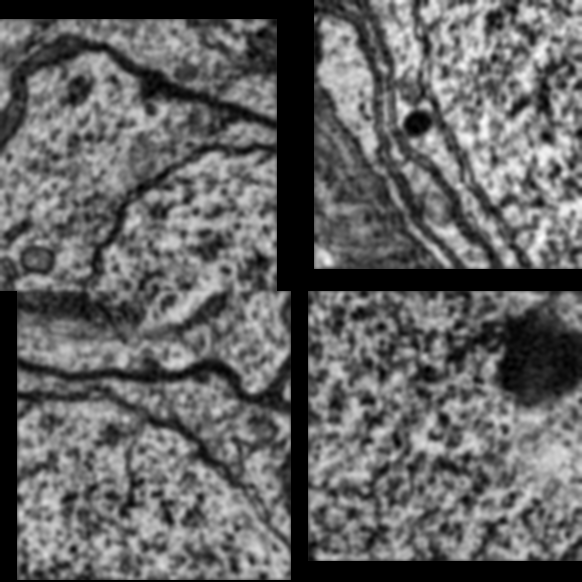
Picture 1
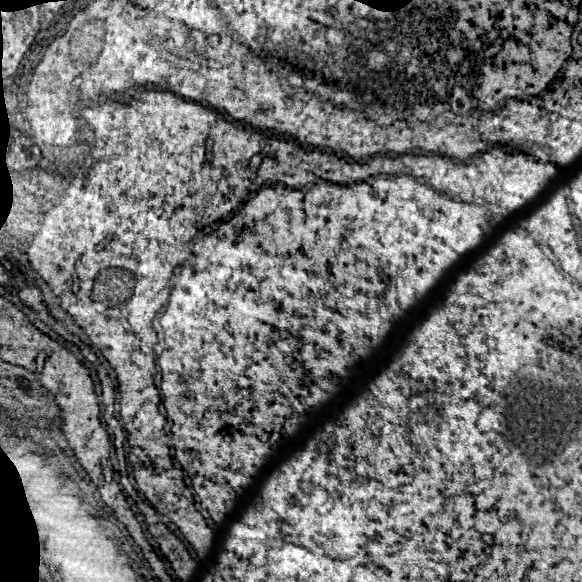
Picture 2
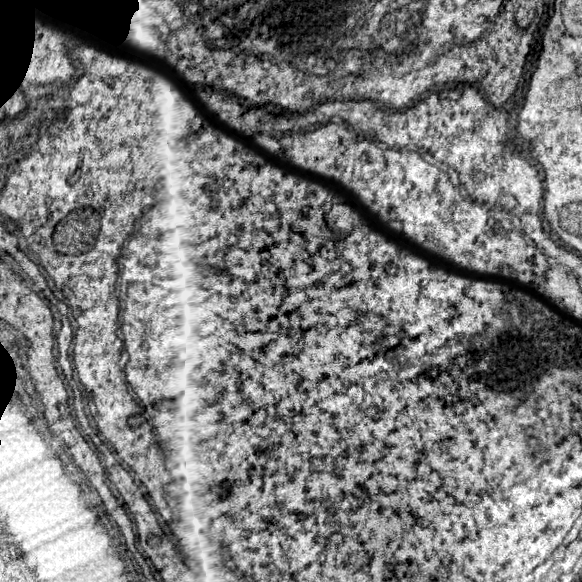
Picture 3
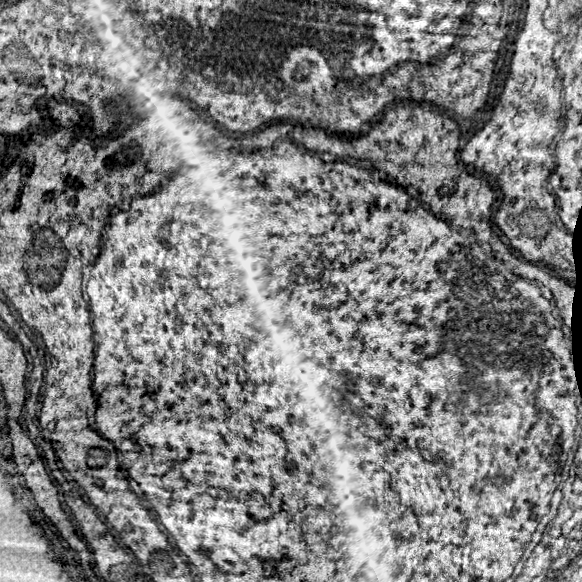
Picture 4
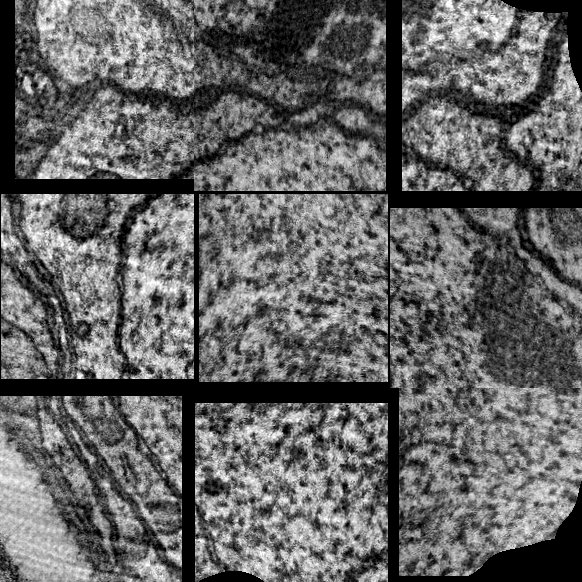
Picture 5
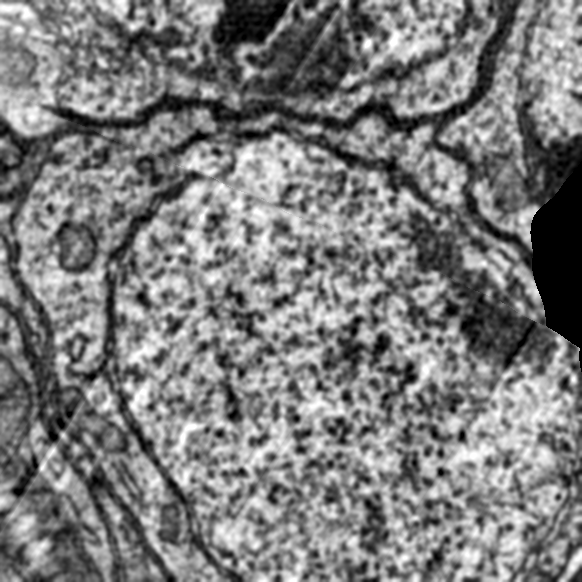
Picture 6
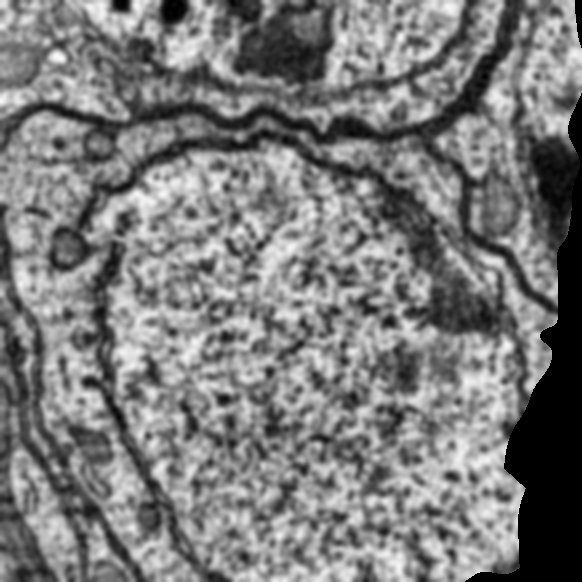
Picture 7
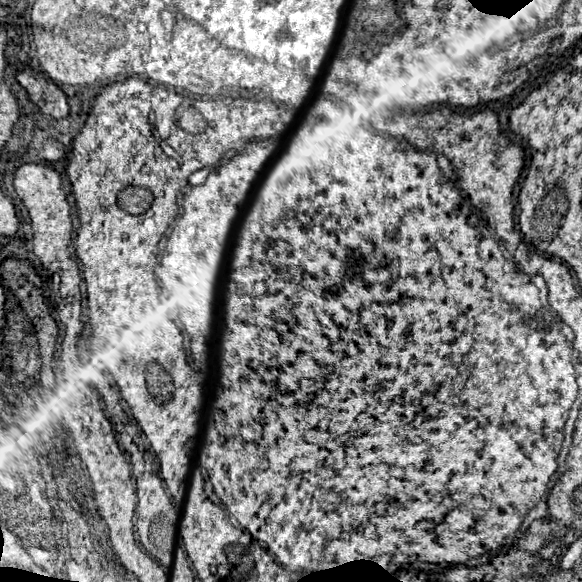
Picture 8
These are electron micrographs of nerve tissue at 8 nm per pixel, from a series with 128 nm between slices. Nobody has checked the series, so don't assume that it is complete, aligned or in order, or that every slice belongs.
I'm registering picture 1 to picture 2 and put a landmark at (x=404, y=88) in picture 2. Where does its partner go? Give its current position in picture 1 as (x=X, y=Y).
(x=90, y=315)

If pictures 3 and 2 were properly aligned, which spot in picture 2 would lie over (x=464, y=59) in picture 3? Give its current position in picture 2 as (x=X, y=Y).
(x=527, y=122)

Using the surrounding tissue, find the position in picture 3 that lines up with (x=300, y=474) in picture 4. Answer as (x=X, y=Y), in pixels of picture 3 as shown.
(x=318, y=412)

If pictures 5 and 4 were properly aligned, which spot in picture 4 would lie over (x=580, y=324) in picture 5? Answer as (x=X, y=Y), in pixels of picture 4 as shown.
(x=542, y=297)

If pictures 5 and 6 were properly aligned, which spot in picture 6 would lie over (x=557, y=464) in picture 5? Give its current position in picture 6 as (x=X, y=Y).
(x=538, y=476)

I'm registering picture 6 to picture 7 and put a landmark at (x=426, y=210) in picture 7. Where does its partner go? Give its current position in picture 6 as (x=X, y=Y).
(x=429, y=201)

